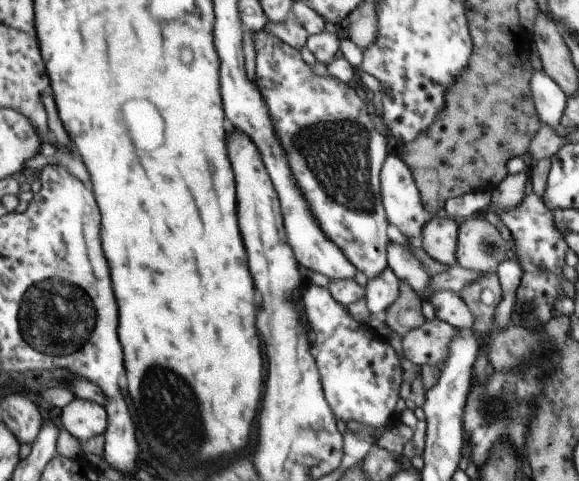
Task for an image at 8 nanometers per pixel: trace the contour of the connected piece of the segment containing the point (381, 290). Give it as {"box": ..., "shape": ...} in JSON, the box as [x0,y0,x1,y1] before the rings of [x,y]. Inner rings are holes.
{"box":[365,264,399,318],"shape":[[[387,264],[387,270],[383,270],[379,276],[367,280],[365,304],[373,318],[383,318],[385,310],[395,302],[397,288],[399,288],[397,282],[399,282],[399,278],[395,278],[389,264]]]}

